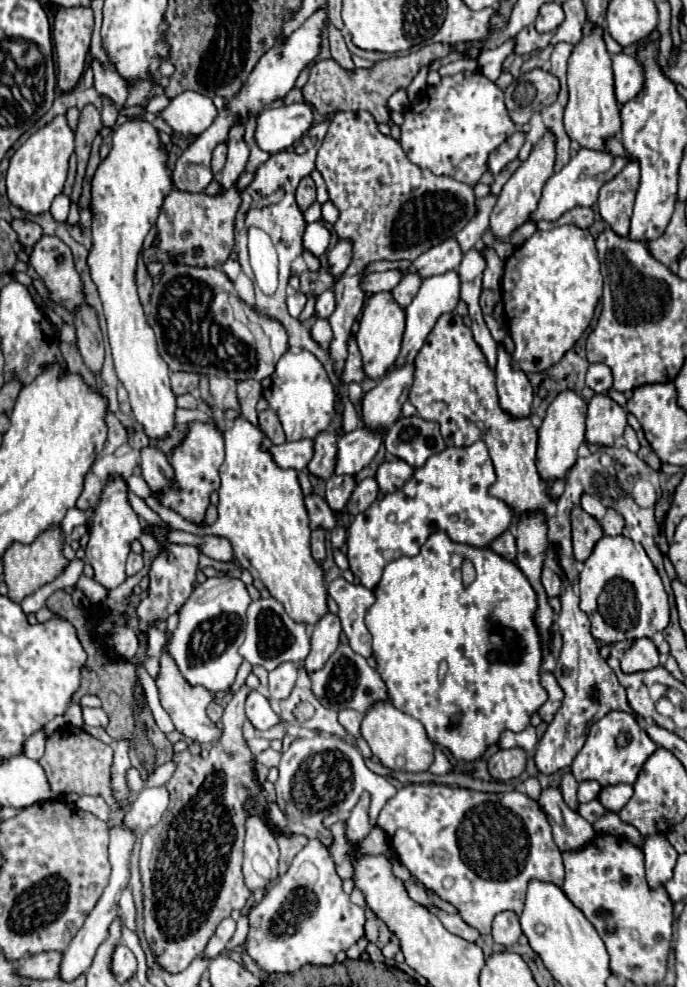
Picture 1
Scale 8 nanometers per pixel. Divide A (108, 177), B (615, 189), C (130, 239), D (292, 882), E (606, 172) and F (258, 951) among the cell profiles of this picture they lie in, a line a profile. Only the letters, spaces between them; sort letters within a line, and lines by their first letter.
A C
B
D F
E

